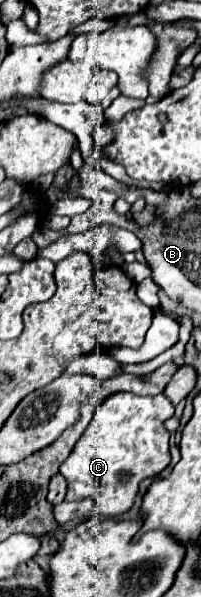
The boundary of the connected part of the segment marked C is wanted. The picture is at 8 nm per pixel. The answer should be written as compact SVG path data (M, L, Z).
M111 394L97 408L93 422L59 468L68 483L65 500L93 498L97 512L103 516L119 516L127 512L135 500L139 482L159 474L169 464L169 432L163 428L163 422L173 414L175 406L165 394Z

